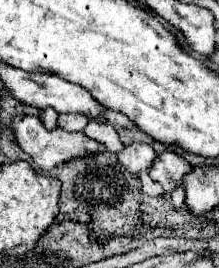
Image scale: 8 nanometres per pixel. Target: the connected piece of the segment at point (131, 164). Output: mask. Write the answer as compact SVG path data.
M132 142L132 144L126 144L124 150L120 150L116 156L118 156L120 164L124 164L130 172L144 174L144 172L150 170L150 166L152 166L152 162L156 158L156 152L148 144Z

